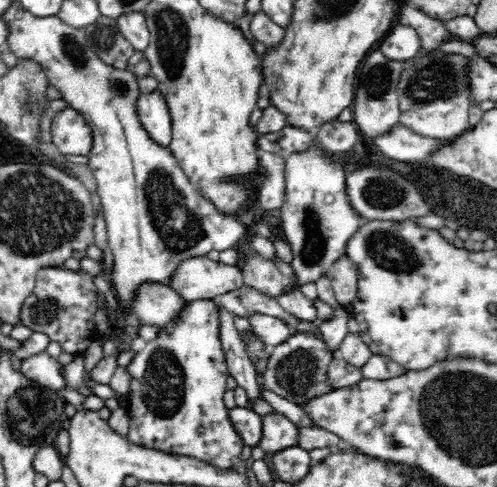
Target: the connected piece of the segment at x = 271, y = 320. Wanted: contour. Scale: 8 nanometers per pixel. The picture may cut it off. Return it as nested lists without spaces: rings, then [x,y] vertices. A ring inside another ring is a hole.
[[[252,312],[246,316],[250,326],[265,342],[269,348],[273,348],[286,341],[286,338],[292,333],[292,328],[277,316],[262,314],[261,312]]]

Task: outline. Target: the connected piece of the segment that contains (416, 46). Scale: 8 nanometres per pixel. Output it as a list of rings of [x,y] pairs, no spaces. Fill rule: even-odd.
[[[396,23],[376,48],[391,61],[409,63],[421,47],[419,34],[412,27]]]

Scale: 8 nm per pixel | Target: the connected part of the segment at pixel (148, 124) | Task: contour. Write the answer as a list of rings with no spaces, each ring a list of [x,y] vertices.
[[[158,90],[142,93],[136,102],[136,111],[142,129],[159,146],[169,147],[172,142],[172,118],[167,103]]]

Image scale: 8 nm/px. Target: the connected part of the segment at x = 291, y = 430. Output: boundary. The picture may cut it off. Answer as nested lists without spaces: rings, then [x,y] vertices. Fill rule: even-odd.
[[[272,412],[261,417],[262,436],[260,436],[261,454],[276,454],[286,448],[298,444],[298,433],[296,425],[284,415]]]

